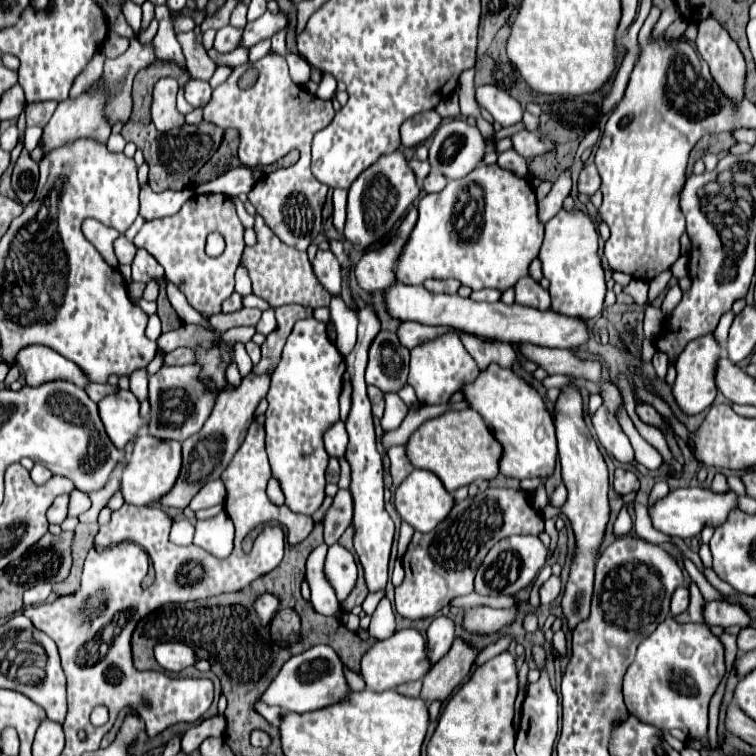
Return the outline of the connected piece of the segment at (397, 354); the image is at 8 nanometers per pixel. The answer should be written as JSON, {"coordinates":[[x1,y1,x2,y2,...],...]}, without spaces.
{"coordinates":[[381,331,369,349,367,385,379,387,383,393,399,393,407,385,409,349,403,347,395,331]]}

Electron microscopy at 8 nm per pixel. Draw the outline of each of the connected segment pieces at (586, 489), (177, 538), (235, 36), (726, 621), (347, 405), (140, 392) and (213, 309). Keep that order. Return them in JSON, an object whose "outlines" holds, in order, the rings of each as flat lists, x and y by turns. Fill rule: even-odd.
{"outlines":[[[567,387,561,391,555,405,555,429,559,443,559,459,563,467,563,483,567,487,567,501,561,511,571,521,575,533,575,553,571,561,569,579,561,597,561,611,567,621,567,627,573,631,581,621,589,617,589,605,593,597,593,577,595,577,595,559,599,555,607,521,609,521,609,471,603,461,603,455,591,437,585,421,583,421,583,403,581,395,575,387]],[[175,521,171,529,171,541,175,545,191,545,193,543,193,523,189,521]],[[227,25,227,27,223,27,223,29,217,31,215,41,213,41,213,47,215,47,219,53,229,53,229,51,233,51,233,49,237,47,237,43,241,41,241,33,243,33,243,29,235,29,235,27]],[[711,601,705,605,703,615,707,619,709,625,721,625,721,627,729,627,729,625,737,625,737,627,749,627,751,617,747,611,743,611,737,605,729,605,723,601]],[[345,383,345,385,343,385,339,403,341,403,341,419,345,421,347,415,349,415,349,409,351,409,351,383]],[[139,369,129,375,129,391,135,393,135,397,139,401,147,399,147,373,145,373,145,369]],[[195,195,179,213,163,219,147,221,133,239,137,249,149,251,165,269,165,279,175,283,187,297,189,305,211,317,221,311,221,303,233,293,233,275,243,253,243,225,235,213,235,205,225,195],[211,231,219,231,225,237,225,251,219,257,205,253,205,237]]]}

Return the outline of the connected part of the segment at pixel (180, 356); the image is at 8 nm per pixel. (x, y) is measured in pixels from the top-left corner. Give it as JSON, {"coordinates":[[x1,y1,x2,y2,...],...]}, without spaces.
{"coordinates":[[177,349,173,353,165,353,165,351,157,351,163,353,163,365,185,365,185,363,193,363,193,351,191,349]]}

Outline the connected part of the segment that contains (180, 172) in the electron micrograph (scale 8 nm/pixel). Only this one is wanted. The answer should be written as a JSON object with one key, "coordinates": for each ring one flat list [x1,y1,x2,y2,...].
{"coordinates":[[155,61,149,67,141,69,135,75,133,81,133,113,129,117,129,121,125,123,121,135,125,137,125,141,131,141,137,145,137,149,143,151,145,161,149,163,149,185,153,191,167,191,167,189,185,189,193,175,211,159,211,155,219,149,221,141,223,141,223,129,217,125,211,125,207,121,201,121,199,125,183,125,179,129,173,129,169,133,159,133,151,121,151,111,149,111,149,103,151,103,151,91,153,85,161,79,161,77,173,77,179,83,185,83,189,79,189,73,185,69,181,69,177,63,173,61]]}

